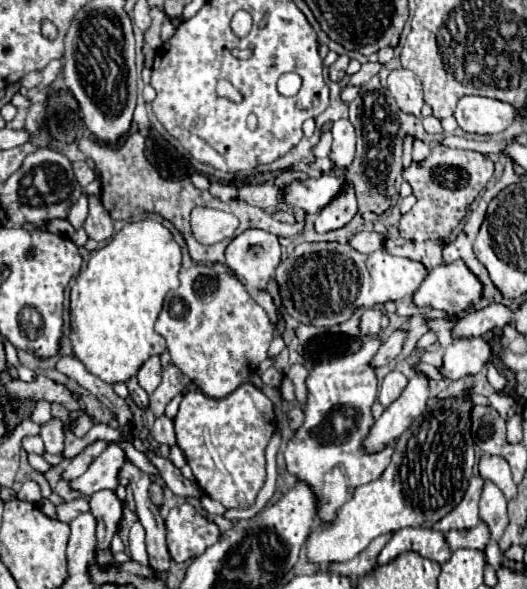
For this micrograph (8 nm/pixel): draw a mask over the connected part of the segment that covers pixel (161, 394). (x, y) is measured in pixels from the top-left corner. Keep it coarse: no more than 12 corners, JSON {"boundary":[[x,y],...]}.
{"boundary":[[167,364],[151,394],[149,410],[163,416],[165,406],[185,390],[189,378]]}

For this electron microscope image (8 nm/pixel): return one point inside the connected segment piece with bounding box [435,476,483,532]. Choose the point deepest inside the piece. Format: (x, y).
(464, 515)

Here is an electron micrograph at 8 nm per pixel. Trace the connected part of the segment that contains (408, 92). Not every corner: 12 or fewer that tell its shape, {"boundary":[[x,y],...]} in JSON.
{"boundary":[[393,70],[387,90],[401,112],[421,116],[423,90],[411,70]]}

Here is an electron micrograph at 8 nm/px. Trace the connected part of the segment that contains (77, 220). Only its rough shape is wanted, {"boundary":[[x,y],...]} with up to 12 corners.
{"boundary":[[87,194],[71,206],[67,214],[75,230],[87,218]]}

